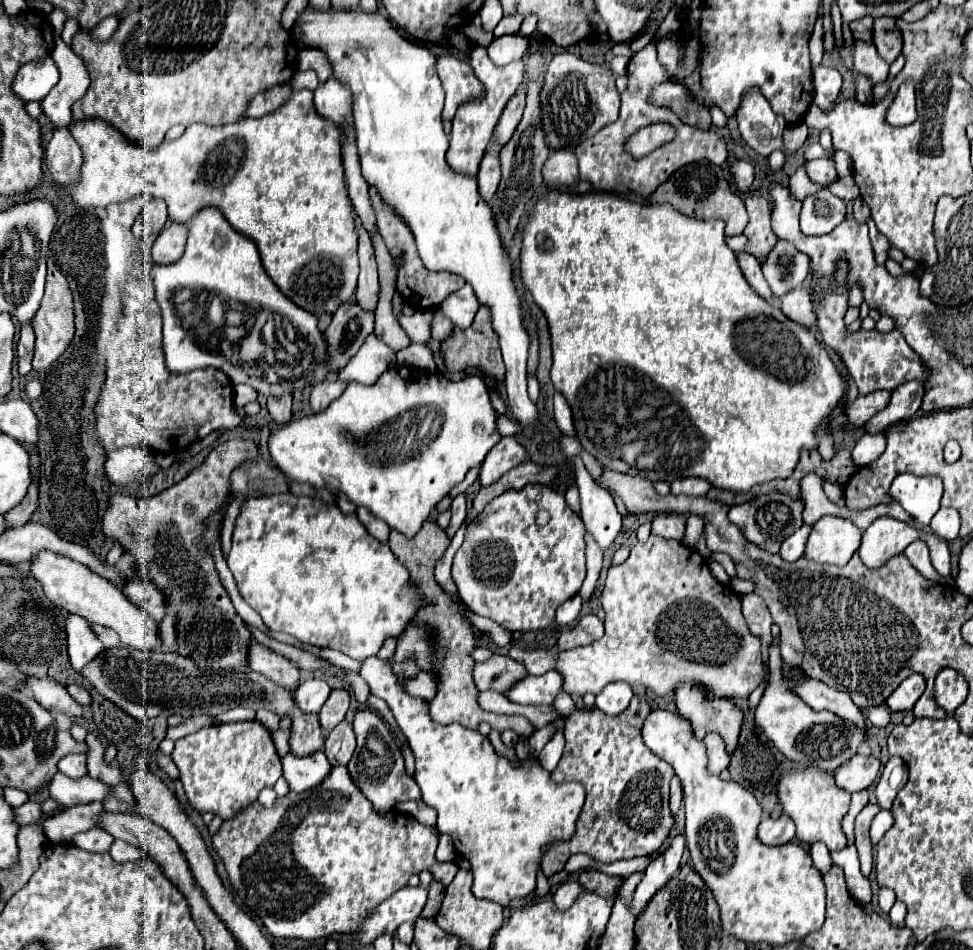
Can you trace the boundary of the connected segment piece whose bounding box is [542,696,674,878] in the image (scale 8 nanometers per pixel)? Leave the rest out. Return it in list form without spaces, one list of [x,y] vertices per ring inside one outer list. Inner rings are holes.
[[[634,696],[632,702],[630,702],[630,706],[628,706],[622,714],[616,714],[616,716],[608,716],[608,714],[600,712],[600,710],[574,710],[574,712],[566,718],[566,722],[564,722],[566,748],[564,748],[564,754],[562,754],[562,758],[560,758],[560,764],[558,764],[558,766],[554,768],[554,772],[552,772],[552,778],[554,778],[556,782],[570,782],[570,780],[582,782],[582,784],[586,786],[586,804],[584,804],[584,808],[582,808],[582,814],[580,814],[580,820],[578,820],[578,832],[574,834],[574,838],[572,838],[570,842],[558,842],[558,846],[550,846],[550,850],[546,852],[546,856],[544,856],[544,860],[542,860],[542,872],[544,872],[546,878],[550,878],[550,876],[556,874],[556,872],[562,872],[562,870],[564,870],[564,864],[568,862],[568,858],[570,858],[572,854],[578,854],[578,852],[584,852],[584,854],[592,856],[592,858],[598,860],[598,862],[616,862],[616,860],[628,860],[628,858],[636,858],[636,856],[654,854],[654,852],[658,852],[658,848],[660,848],[660,846],[664,844],[664,840],[668,838],[668,834],[670,834],[670,830],[672,830],[672,826],[674,826],[674,814],[672,814],[670,808],[668,808],[668,784],[670,784],[670,780],[672,780],[672,776],[674,776],[674,770],[672,770],[670,764],[662,762],[654,752],[650,752],[650,750],[646,748],[644,740],[642,740],[640,730],[642,730],[642,724],[644,724],[644,720],[646,720],[648,714],[650,714],[650,704],[648,704],[642,696]]]

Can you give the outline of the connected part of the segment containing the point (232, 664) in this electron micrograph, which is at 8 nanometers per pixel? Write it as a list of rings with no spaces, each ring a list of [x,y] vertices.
[[[226,440],[212,448],[206,462],[194,470],[190,476],[186,476],[180,484],[164,490],[158,496],[152,498],[132,498],[132,496],[112,496],[108,512],[102,520],[102,530],[106,536],[114,538],[118,544],[126,548],[130,556],[134,556],[138,570],[150,570],[150,578],[154,578],[154,584],[166,594],[168,598],[168,610],[176,614],[178,618],[178,654],[188,656],[196,662],[196,666],[202,666],[202,670],[248,670],[246,658],[248,658],[248,642],[252,634],[248,632],[244,620],[236,614],[226,590],[220,584],[214,560],[210,558],[208,550],[204,548],[200,534],[204,530],[202,520],[216,512],[228,492],[230,492],[230,472],[244,460],[254,460],[258,456],[258,446],[252,440]]]

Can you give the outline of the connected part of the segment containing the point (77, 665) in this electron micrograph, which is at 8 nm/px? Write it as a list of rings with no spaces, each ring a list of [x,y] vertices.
[[[68,614],[64,630],[66,630],[70,666],[80,672],[82,666],[86,666],[90,660],[94,660],[96,654],[104,650],[104,646],[90,630],[90,624],[84,618],[78,618],[76,614]]]

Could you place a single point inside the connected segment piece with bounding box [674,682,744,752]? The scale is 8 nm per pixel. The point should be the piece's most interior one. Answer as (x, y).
(706, 713)

